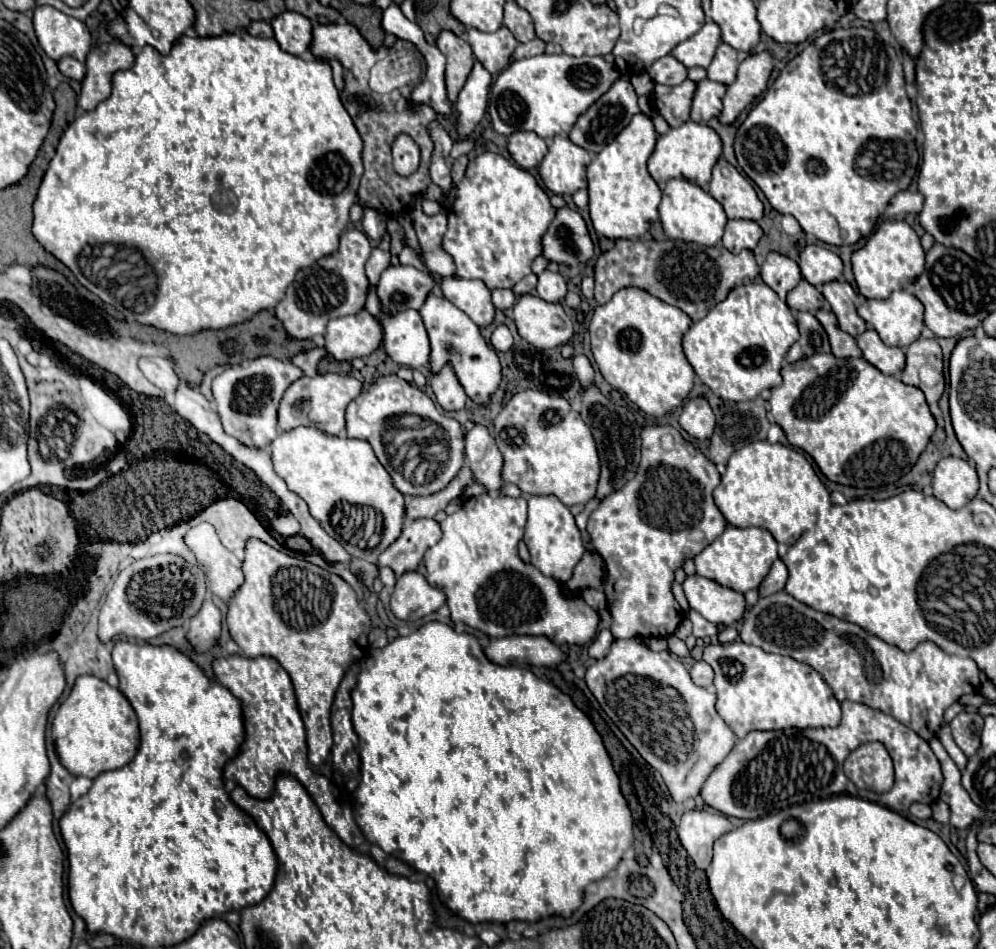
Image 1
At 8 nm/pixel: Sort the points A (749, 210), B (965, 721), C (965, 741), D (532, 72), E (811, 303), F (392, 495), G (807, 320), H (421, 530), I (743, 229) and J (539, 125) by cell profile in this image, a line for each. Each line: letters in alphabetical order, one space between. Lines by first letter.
A
B C
D J
E
F
G
H
I

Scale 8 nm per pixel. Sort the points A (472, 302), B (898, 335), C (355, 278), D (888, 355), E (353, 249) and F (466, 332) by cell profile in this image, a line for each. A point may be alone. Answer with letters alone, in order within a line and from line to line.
A
B
C E
D
F

